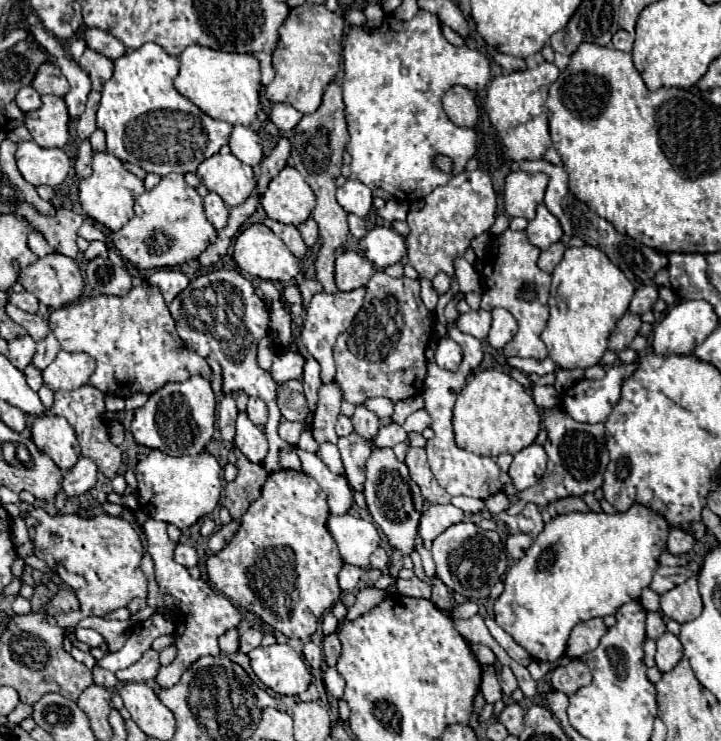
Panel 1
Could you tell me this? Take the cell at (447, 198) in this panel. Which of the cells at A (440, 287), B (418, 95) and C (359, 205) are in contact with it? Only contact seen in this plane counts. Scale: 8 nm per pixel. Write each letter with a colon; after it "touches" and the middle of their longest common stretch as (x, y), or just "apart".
A: touches (442, 273)
B: touches (444, 184)
C: apart

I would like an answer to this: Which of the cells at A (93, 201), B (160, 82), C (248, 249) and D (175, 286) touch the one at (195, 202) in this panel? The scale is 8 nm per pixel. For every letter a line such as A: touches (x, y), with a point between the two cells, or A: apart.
A: touches (133, 210)
B: touches (173, 172)
C: apart
D: touches (164, 268)

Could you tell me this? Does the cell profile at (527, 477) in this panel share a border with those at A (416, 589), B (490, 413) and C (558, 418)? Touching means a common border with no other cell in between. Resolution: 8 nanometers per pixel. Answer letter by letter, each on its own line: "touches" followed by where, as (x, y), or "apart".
A: apart
B: touches (524, 447)
C: touches (544, 470)

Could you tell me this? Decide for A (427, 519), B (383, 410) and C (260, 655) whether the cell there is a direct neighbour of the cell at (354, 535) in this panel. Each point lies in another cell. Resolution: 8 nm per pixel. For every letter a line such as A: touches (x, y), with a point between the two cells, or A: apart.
A: apart
B: apart
C: apart

